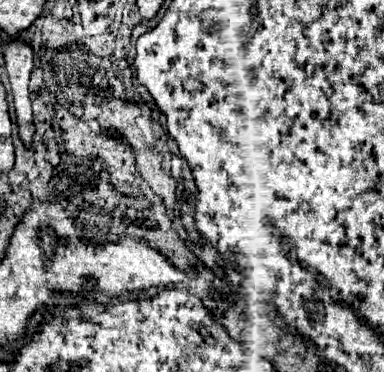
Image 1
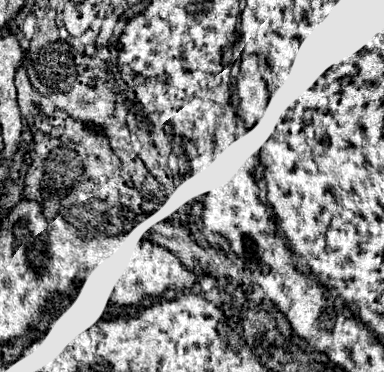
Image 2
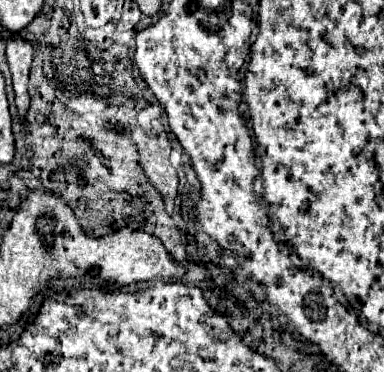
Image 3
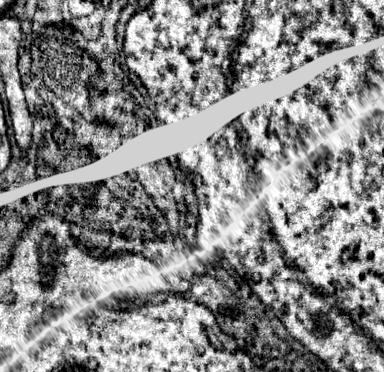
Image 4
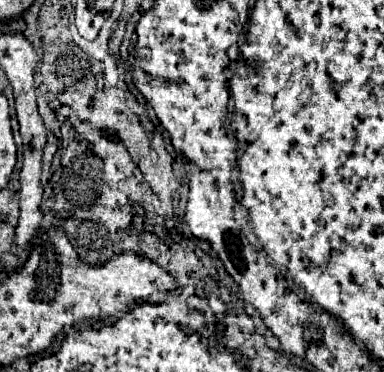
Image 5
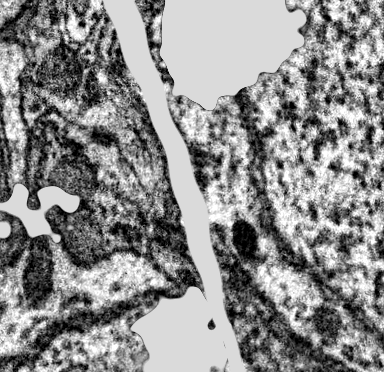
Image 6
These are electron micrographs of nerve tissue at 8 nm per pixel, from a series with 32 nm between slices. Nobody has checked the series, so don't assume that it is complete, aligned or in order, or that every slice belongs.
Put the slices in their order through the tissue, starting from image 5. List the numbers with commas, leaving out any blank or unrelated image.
5, 6, 2, 4, 1, 3

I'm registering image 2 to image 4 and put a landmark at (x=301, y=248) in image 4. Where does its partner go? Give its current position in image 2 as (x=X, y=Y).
(x=311, y=239)

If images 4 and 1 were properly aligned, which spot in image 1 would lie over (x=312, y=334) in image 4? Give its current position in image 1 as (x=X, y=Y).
(x=304, y=321)

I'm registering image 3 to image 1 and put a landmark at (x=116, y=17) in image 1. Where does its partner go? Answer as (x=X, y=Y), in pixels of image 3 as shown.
(x=116, y=12)

